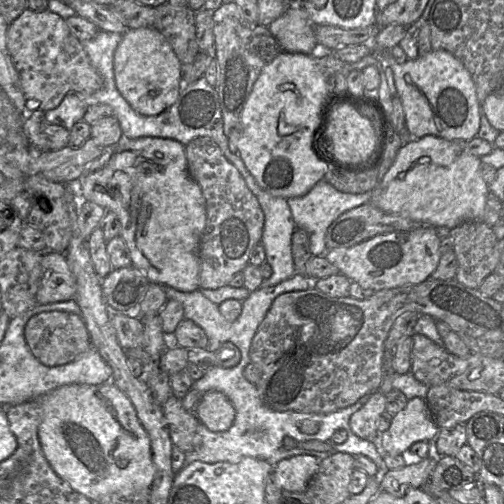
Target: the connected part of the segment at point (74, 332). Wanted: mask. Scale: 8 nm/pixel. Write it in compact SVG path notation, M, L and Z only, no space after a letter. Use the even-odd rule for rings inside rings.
M46 311L32 316L25 325L24 336L32 354L49 367L70 363L92 346L83 318L63 311Z

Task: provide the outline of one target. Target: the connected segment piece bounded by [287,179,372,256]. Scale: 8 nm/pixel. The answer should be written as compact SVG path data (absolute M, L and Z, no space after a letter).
M324 179L320 180L305 195L287 199L296 227L304 229L310 240L310 251L313 256L325 255L327 246L325 236L331 223L344 212L356 208L362 204L369 203L372 191L361 194L340 192Z

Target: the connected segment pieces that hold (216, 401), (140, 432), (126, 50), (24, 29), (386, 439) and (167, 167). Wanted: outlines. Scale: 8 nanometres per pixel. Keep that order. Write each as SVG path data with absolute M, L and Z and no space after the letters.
M210 390L201 395L195 414L210 431L223 432L232 426L236 410L224 393Z
M112 381L99 385L69 384L29 401L38 401L41 407L39 440L47 461L56 474L74 490L91 501L99 501L108 494L130 495L151 488L156 469L149 434L141 424L130 399Z
M153 28L128 29L114 54L117 89L141 115L159 115L176 102L181 91L181 71L182 65L170 44Z
M27 8L9 25L6 34L9 56L33 108L46 112L57 108L68 94L91 94L102 87L103 79L91 64L82 43L71 34L59 15Z
M414 397L409 399L405 408L394 415L390 428L382 433L382 447L384 454L398 455L406 452L418 441L435 441L440 428L425 399Z
M121 137L110 149L107 163L80 178L80 193L84 200L94 202L106 211L114 212L121 222L121 236L131 254L133 266L144 271L151 283L171 286L183 292L200 288L199 246L205 230L206 201L199 184L188 169L186 146L177 140L162 137Z

